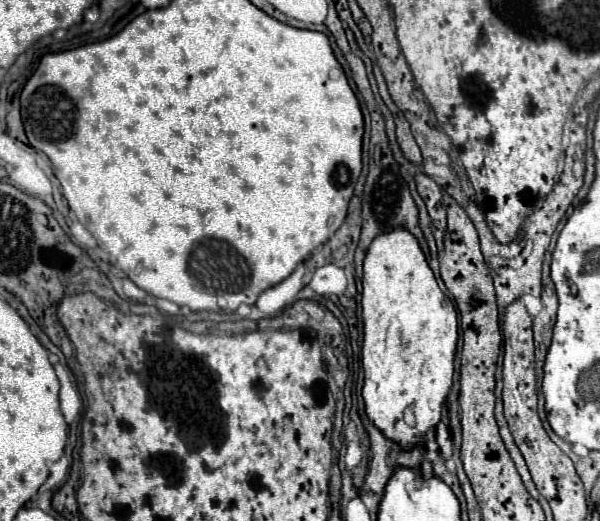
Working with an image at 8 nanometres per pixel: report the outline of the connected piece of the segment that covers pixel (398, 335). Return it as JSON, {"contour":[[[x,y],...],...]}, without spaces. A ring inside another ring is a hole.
{"contour":[[[404,227],[384,231],[378,237],[374,237],[364,259],[362,287],[364,287],[362,291],[362,321],[364,321],[362,397],[366,403],[366,413],[370,421],[388,439],[400,443],[404,449],[410,449],[414,445],[424,445],[428,429],[436,427],[442,417],[442,403],[446,401],[452,387],[454,353],[456,353],[456,343],[458,343],[456,309],[438,287],[418,239]],[[410,403],[416,405],[414,427],[408,427],[404,423],[404,409]]]}

